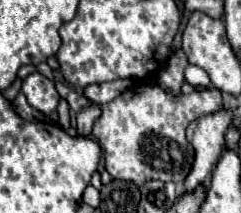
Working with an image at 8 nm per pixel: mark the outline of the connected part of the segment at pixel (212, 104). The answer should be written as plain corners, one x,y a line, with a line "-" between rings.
143,83
97,107
101,115
93,123
93,137
101,145
105,169
113,179
135,185
151,179
183,183
193,163
193,147
185,139
185,129
193,119
219,109
221,93
219,89
201,89
191,95
171,97
157,83

